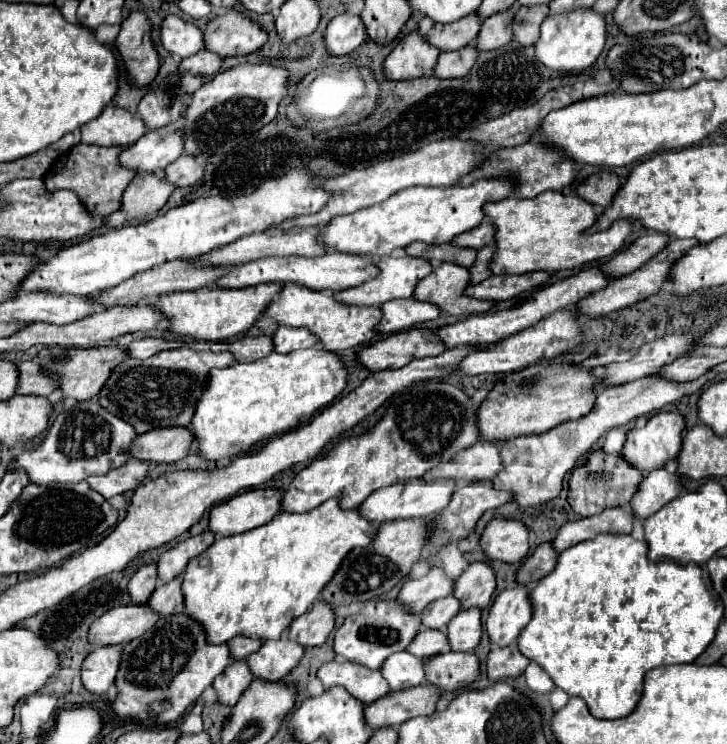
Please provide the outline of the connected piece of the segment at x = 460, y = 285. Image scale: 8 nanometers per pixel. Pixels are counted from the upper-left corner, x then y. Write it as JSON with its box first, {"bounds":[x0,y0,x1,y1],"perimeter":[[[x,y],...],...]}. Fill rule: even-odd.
{"bounds":[415,263,493,317],"perimeter":[[[441,263],[423,281],[419,281],[419,285],[415,287],[415,299],[433,303],[441,309],[441,313],[455,317],[487,313],[493,303],[463,295],[467,285],[469,271],[465,267],[455,263]]]}

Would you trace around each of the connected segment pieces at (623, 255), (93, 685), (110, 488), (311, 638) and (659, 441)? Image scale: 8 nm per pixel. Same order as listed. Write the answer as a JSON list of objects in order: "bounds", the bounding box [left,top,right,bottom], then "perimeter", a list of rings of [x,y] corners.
[{"bounds":[601,233,669,277],"perimeter":[[[645,233],[639,239],[635,239],[625,251],[611,257],[609,263],[601,265],[601,269],[603,269],[603,273],[607,273],[607,277],[627,275],[633,269],[639,269],[655,253],[659,253],[667,245],[667,241],[669,241],[669,237],[663,233]]]},{"bounds":[81,645,121,695],"perimeter":[[[105,645],[93,649],[83,661],[81,669],[81,681],[85,689],[97,695],[107,693],[109,685],[115,681],[115,673],[119,671],[119,657],[121,645]]]},{"bounds":[85,459,149,499],"perimeter":[[[131,459],[127,461],[127,465],[121,465],[119,469],[111,469],[105,475],[87,477],[85,481],[91,485],[91,489],[101,493],[105,499],[109,499],[109,497],[133,491],[137,485],[141,485],[141,481],[147,477],[147,465],[149,463],[145,461]]]},{"bounds":[289,599,335,647],"perimeter":[[[317,599],[307,613],[303,613],[291,623],[289,639],[301,643],[303,647],[317,647],[325,643],[333,627],[335,627],[335,613],[331,605],[327,605],[323,599]]]},{"bounds":[623,411,685,471],"perimeter":[[[661,411],[645,427],[629,431],[623,457],[641,471],[659,469],[679,455],[683,431],[685,419],[681,413]]]}]

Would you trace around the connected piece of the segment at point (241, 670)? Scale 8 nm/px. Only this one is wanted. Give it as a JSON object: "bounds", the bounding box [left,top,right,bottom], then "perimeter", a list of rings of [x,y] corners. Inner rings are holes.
{"bounds":[215,661,253,707],"perimeter":[[[231,661],[231,665],[223,671],[223,675],[219,675],[215,679],[215,689],[219,695],[219,701],[223,705],[233,707],[239,697],[243,695],[243,691],[251,685],[253,681],[253,673],[247,669],[245,661]]]}

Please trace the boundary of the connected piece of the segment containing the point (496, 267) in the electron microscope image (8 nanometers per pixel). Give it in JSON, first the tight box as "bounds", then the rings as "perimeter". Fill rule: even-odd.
{"bounds":[483,191,631,275],"perimeter":[[[545,191],[535,199],[507,197],[497,203],[483,205],[483,213],[495,225],[495,253],[489,263],[493,275],[577,269],[585,263],[615,255],[625,237],[631,235],[631,223],[627,219],[615,221],[615,225],[603,233],[585,235],[585,229],[589,229],[597,219],[591,203],[579,199],[577,195],[565,197],[557,191]]]}

